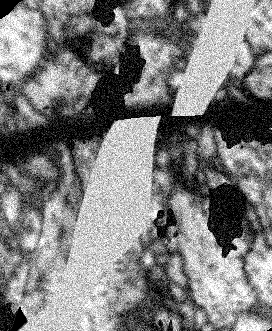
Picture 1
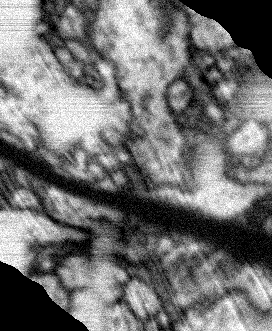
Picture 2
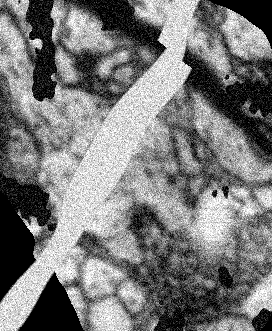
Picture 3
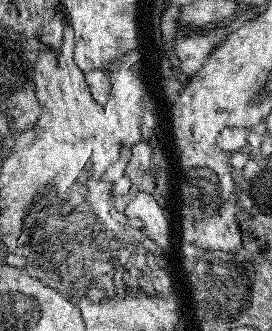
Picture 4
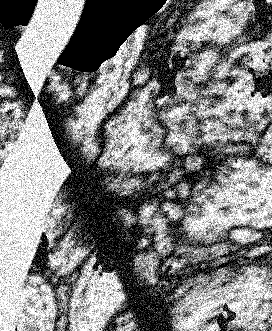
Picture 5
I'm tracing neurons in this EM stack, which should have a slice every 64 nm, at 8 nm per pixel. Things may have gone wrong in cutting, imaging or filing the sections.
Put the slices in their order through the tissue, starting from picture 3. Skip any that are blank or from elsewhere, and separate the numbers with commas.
3, 4, 2, 1, 5

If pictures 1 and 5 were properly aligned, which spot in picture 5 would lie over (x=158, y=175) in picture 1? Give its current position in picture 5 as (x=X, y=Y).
(x=147, y=241)

